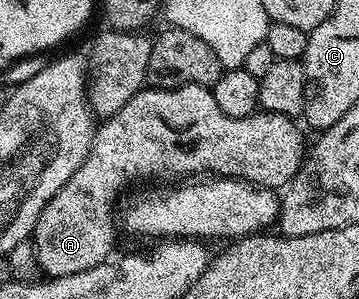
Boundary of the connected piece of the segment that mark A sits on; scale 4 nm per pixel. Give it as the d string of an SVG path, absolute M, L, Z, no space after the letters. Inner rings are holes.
M176 86L170 90L159 90L156 88L146 88L140 90L135 96L131 96L131 100L127 100L127 104L123 104L123 108L119 108L119 112L108 115L104 119L105 122L96 127L93 135L93 143L89 149L89 154L83 160L83 164L73 173L71 180L67 180L67 184L63 184L63 188L59 188L59 192L55 192L55 196L51 196L51 200L43 208L43 212L39 216L39 220L35 224L31 235L31 245L35 255L36 265L41 266L42 275L50 278L58 278L59 276L75 276L75 272L87 272L87 268L95 268L99 264L103 264L110 257L109 254L113 250L113 205L117 202L117 193L121 190L121 185L128 180L132 174L145 174L148 170L158 170L161 174L181 174L184 170L205 170L201 172L212 172L214 175L222 178L244 178L246 182L251 182L255 186L263 186L266 188L288 187L289 182L301 170L301 164L305 161L307 154L307 142L301 136L301 130L296 125L294 119L287 118L282 114L266 114L258 112L251 116L243 116L236 118L235 116L227 116L227 112L223 112L219 108L219 104L215 104L215 96L212 89L208 86Z

